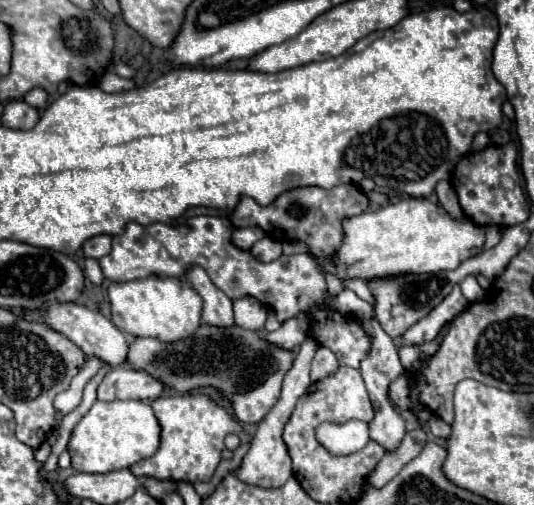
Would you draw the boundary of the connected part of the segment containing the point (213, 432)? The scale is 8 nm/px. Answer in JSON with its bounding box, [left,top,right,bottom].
[130,394,242,482]

